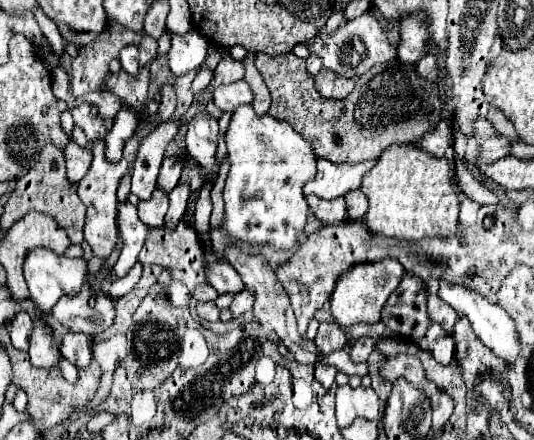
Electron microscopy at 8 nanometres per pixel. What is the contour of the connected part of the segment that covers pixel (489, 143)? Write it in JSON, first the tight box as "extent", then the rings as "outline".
{"extent":[477,136,509,166],"outline":[[[497,136],[497,138],[487,138],[483,140],[479,154],[477,154],[477,166],[481,164],[493,164],[499,158],[509,156],[509,138]]]}

